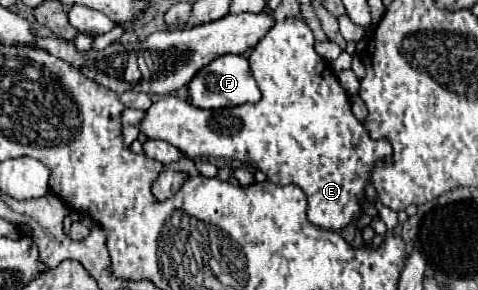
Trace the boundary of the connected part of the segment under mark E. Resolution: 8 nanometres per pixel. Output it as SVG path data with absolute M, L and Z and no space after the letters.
M288 16L276 22L270 32L256 44L248 60L252 74L258 78L258 86L262 90L260 102L234 108L204 110L178 96L164 96L148 108L146 116L138 124L140 132L148 140L164 140L180 148L188 158L236 158L262 170L272 184L296 184L308 198L308 220L320 228L332 228L334 232L342 230L360 212L358 200L364 198L364 186L370 180L372 164L378 160L390 160L390 144L386 140L370 140L362 122L354 118L348 94L338 84L336 76L332 76L330 64L326 64L314 52L314 36L300 18Z

